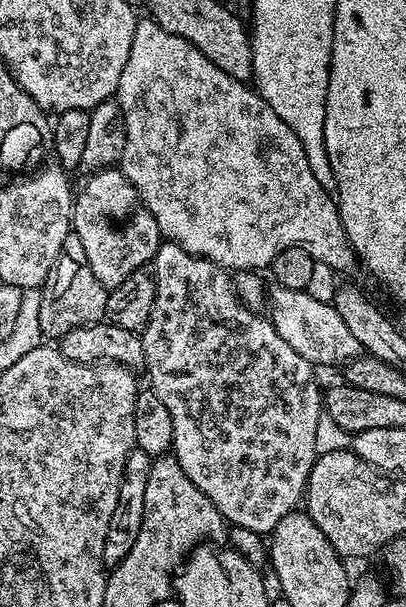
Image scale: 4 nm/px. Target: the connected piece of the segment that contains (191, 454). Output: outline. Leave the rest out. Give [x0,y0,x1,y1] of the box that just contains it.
[71,169,323,536]

